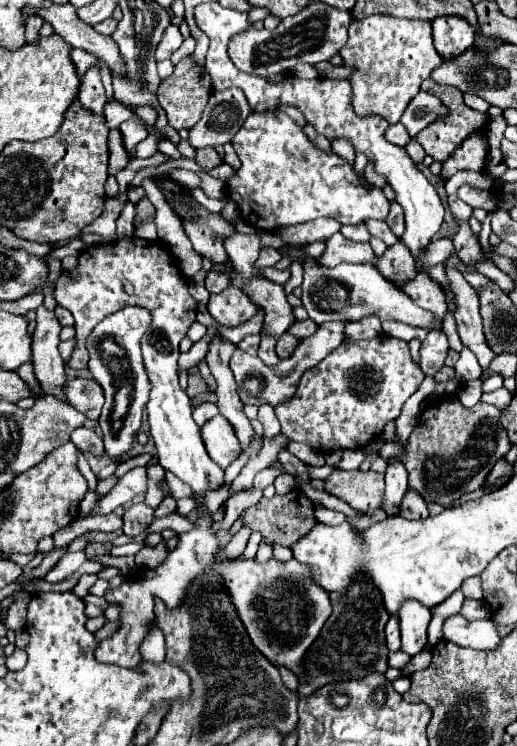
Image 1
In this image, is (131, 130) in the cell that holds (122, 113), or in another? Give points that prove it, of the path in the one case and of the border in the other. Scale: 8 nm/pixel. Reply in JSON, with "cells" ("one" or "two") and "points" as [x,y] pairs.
{"cells":"two","points":[[118,128],[125,120],[139,119],[141,123],[144,123],[144,126],[149,132]]}

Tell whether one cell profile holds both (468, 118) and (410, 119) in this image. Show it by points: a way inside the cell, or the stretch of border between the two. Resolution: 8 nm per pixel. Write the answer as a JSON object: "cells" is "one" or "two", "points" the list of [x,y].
{"cells":"two","points":[[415,138],[424,127],[434,123],[436,119],[442,118],[447,113],[447,107],[437,97],[421,90]]}

